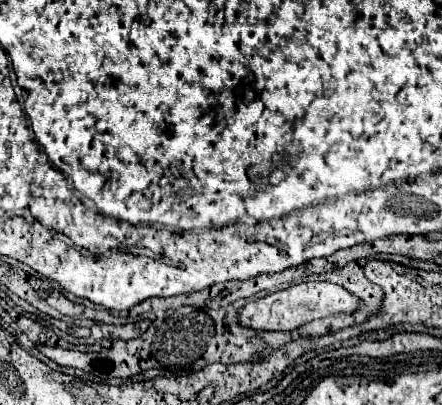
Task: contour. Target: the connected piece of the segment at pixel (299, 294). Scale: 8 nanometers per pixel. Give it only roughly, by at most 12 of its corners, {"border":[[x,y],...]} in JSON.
{"border":[[303,282],[241,308],[255,330],[297,330],[359,310],[331,282]]}

